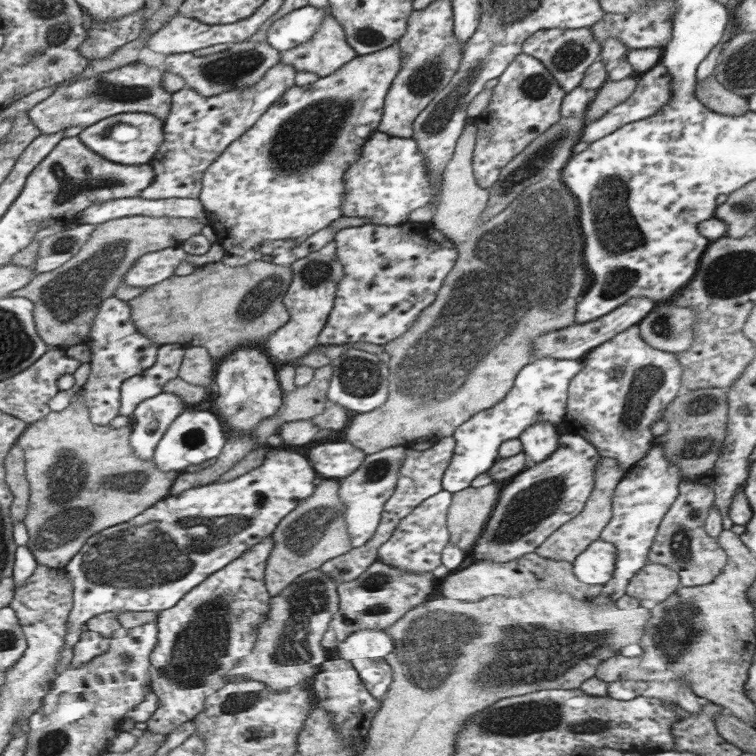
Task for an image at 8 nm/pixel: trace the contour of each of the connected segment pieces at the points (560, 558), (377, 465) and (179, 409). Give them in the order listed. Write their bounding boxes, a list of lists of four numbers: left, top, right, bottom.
[[533,458,625,564],[339,446,409,548],[131,394,187,460]]

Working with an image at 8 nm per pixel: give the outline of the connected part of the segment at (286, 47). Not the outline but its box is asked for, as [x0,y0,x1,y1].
[265,6,329,52]

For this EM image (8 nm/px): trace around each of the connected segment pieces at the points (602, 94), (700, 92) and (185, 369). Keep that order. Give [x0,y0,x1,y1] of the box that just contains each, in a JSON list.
[[583,76,637,122],[697,76,749,116],[177,346,215,390]]

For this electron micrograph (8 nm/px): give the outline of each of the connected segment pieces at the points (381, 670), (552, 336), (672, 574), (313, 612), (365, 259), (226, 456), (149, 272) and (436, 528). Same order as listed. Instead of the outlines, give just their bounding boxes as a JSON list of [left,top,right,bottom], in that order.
[[351,656,391,702],[535,298,655,358],[627,564,681,602],[227,568,337,690],[319,222,457,346],[169,434,255,494],[125,242,225,288],[377,490,451,574]]

